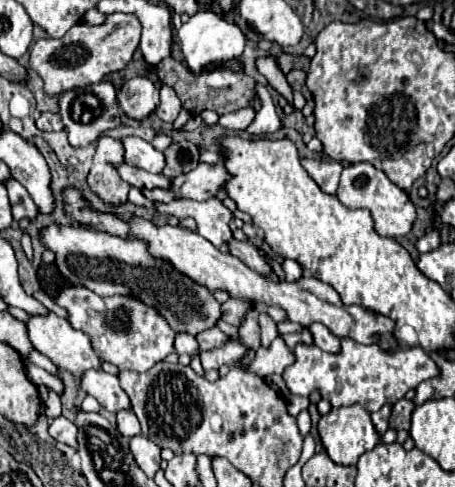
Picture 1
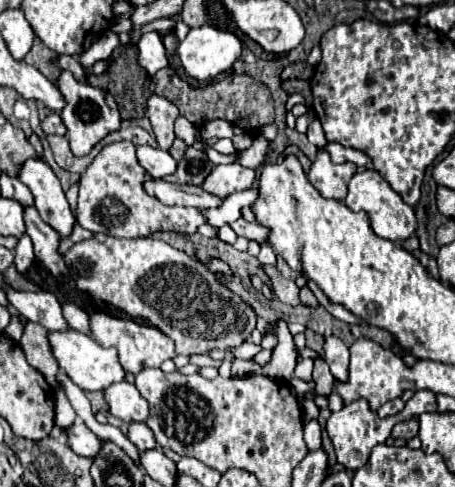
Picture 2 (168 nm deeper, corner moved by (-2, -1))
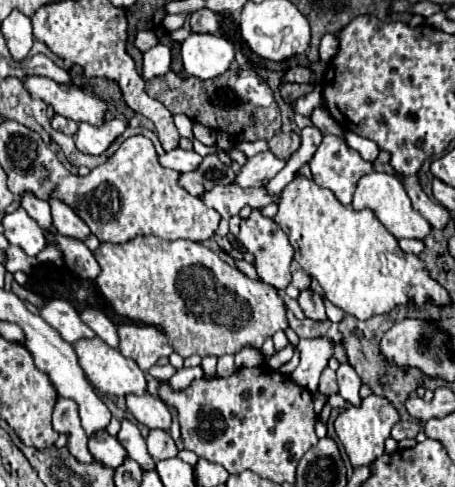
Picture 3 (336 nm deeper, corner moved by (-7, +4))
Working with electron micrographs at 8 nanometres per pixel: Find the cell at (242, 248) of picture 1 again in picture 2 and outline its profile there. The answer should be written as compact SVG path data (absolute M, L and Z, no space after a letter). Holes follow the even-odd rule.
M263 264L261 268L263 268L263 272L269 276L269 280L271 280L271 284L273 284L273 294L275 294L281 302L291 304L291 306L297 306L297 304L299 304L299 288L297 288L297 284L295 284L293 280L285 278L285 276L277 270L277 266L267 266L267 264Z

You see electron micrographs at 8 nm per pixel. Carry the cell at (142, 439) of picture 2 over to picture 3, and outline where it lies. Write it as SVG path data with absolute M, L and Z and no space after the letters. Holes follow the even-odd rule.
M152 429L146 443L148 443L148 453L152 455L152 459L156 463L162 459L170 459L170 457L178 455L178 447L176 447L174 439L170 437L170 433L166 433L166 431Z

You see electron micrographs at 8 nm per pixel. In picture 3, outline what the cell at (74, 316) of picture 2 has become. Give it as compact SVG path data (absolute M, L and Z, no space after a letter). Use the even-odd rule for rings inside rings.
M86 309L80 313L82 321L104 341L108 343L110 347L118 347L120 339L118 339L118 331L116 331L116 325L98 309Z

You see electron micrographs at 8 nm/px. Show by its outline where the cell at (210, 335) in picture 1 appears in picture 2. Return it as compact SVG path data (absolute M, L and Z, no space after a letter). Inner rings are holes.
M251 340L243 342L241 346L235 346L235 348L231 348L233 356L235 356L235 358L243 358L243 360L249 360L249 358L253 358L253 356L255 356L259 350L261 350L261 346L255 346Z

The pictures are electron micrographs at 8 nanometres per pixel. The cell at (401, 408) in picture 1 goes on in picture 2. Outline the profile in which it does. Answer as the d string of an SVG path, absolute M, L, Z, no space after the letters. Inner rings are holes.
M411 418L411 420L405 420L405 422L395 424L391 436L393 436L393 438L405 438L405 440L411 440L411 438L417 436L417 430L419 430L419 422L417 422L417 418Z

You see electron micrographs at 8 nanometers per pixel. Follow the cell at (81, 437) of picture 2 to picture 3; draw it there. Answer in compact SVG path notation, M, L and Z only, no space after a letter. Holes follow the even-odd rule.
M106 431L96 433L90 439L88 447L90 447L90 453L94 455L94 459L96 461L102 461L102 465L108 467L108 469L120 467L120 463L124 463L124 459L128 457L128 453L120 445L120 441L114 439L112 435L108 435Z

